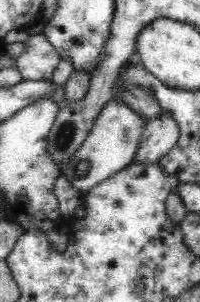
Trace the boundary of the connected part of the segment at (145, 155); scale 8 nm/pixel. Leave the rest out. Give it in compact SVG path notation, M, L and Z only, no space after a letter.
M163 111L159 117L145 122L134 162L137 164L156 164L178 141L180 132L171 113Z

